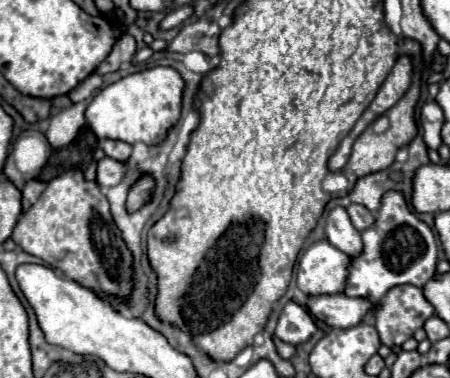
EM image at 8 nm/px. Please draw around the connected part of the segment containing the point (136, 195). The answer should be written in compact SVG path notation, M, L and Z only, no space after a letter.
M142 177L130 191L128 195L128 209L136 211L142 203L146 203L150 199L150 191L154 187L154 181L150 177Z

